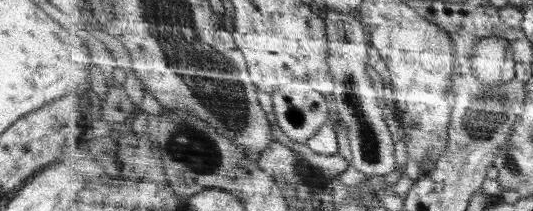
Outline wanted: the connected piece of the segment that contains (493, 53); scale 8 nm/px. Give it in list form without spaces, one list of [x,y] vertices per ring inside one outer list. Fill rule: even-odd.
[[[500,36],[485,37],[474,48],[473,69],[489,87],[501,87],[517,76],[511,43]]]

